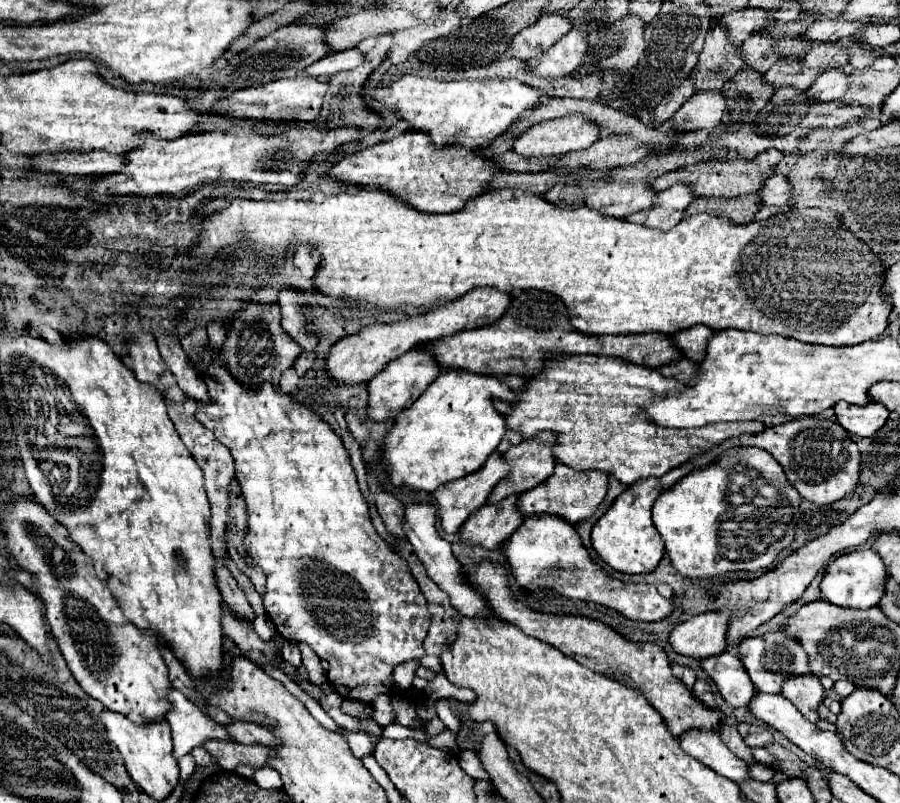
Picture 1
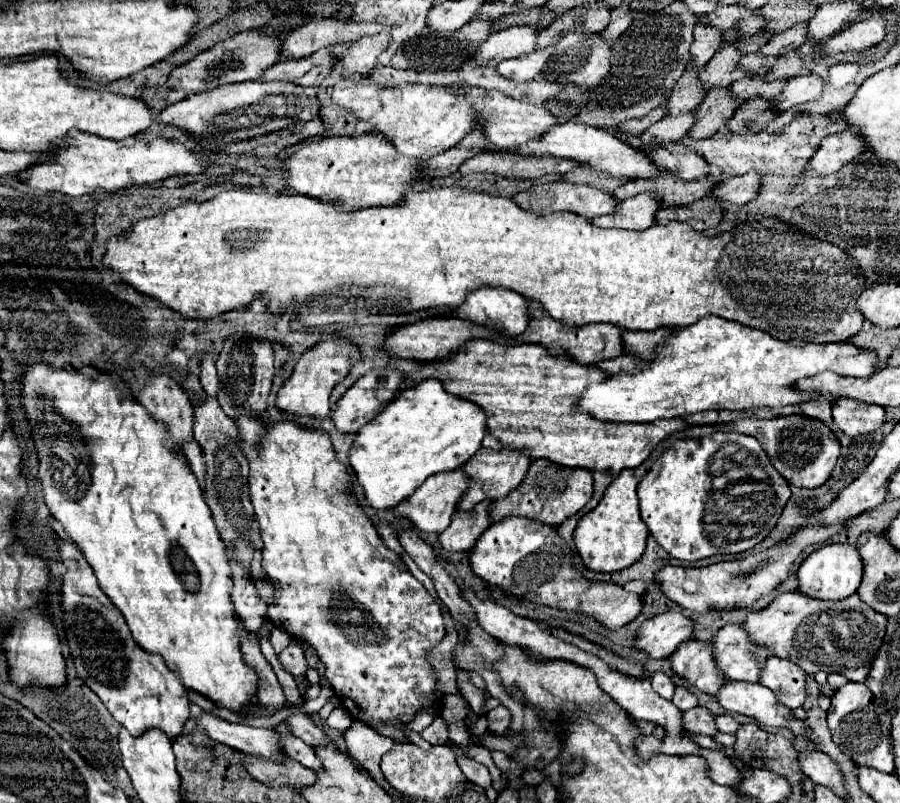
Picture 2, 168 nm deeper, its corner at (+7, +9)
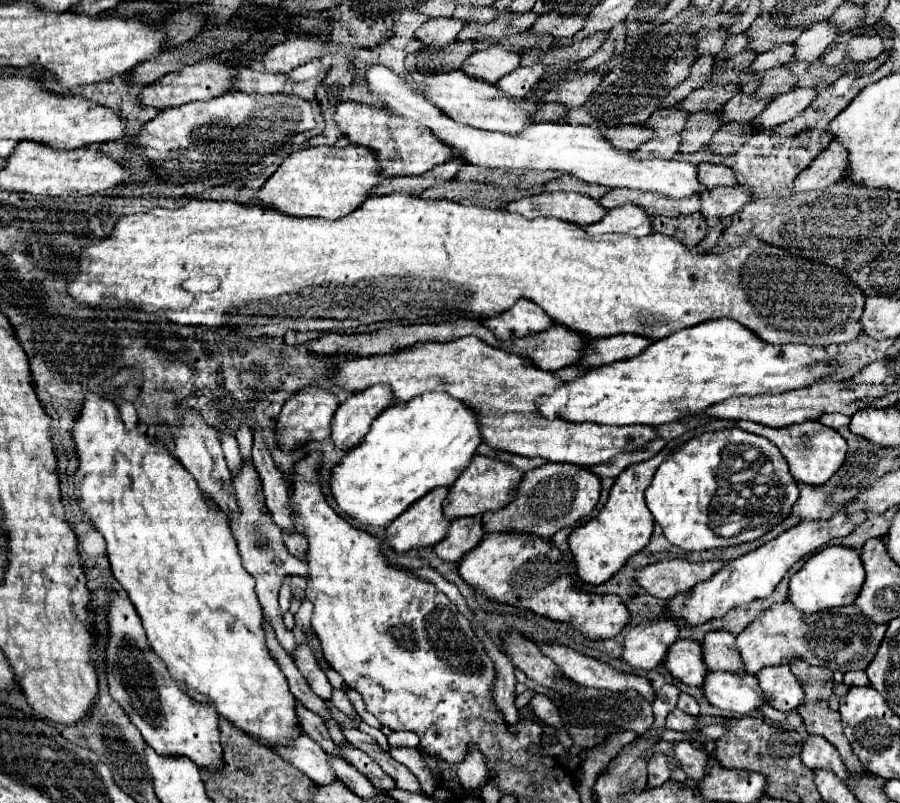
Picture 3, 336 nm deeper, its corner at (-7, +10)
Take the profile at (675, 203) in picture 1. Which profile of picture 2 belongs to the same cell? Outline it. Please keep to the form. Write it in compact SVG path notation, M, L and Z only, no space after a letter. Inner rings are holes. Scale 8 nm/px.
M640 193L630 199L620 201L614 213L592 219L598 227L624 227L634 231L644 231L656 223L656 211L660 209L660 199L656 195Z

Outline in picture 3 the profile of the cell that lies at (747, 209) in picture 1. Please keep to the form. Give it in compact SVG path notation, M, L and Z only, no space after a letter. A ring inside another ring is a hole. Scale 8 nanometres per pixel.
M698 212L690 216L682 216L682 218L656 216L652 218L652 226L654 226L654 232L674 236L688 248L694 248L706 236L706 230L708 230L706 220Z

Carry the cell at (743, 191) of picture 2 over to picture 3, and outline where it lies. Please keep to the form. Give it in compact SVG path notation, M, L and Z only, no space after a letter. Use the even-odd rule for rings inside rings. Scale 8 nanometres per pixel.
M720 186L712 190L706 188L702 190L700 200L702 200L700 214L704 218L728 218L750 202L750 192L744 186L734 186L734 188Z

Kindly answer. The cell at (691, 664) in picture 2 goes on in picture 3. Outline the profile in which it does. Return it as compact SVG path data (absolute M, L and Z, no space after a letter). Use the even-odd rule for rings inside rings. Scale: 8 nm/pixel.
M678 638L666 652L664 666L676 680L690 686L702 686L706 676L702 650L696 640Z

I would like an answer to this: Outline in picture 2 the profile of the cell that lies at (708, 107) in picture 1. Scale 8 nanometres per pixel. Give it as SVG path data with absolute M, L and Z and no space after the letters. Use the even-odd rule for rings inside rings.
M682 113L682 115L664 115L658 123L648 127L640 139L646 145L664 145L670 141L680 141L696 123L696 113Z

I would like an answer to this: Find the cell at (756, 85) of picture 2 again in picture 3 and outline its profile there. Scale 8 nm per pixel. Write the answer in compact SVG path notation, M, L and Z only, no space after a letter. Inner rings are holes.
M736 92L734 98L728 100L726 106L722 108L722 120L724 122L740 122L740 124L746 124L758 112L762 112L768 102L770 100L758 100L758 98L752 98L750 94Z

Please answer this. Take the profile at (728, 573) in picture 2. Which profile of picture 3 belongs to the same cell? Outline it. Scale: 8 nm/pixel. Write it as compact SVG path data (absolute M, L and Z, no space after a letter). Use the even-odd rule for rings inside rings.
M668 558L642 566L634 574L634 582L650 596L670 600L676 594L686 594L698 582L712 578L724 562L688 562L682 558Z

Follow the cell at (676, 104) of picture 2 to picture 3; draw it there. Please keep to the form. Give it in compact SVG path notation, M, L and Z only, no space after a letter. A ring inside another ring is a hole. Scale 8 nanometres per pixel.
M676 106L672 108L658 108L648 120L646 120L646 126L650 130L656 132L656 136L664 136L662 132L666 130L674 130L674 132L680 132L684 128L688 120L688 114L686 112L680 112Z

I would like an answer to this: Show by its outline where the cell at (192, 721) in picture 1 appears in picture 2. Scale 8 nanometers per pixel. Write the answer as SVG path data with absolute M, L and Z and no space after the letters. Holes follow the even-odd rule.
M190 703L190 717L196 721L196 727L206 731L206 735L216 743L224 743L244 753L260 755L262 759L274 759L274 755L284 755L278 739L272 735L272 729L256 729L230 723L222 717L200 711L200 707L194 703Z

